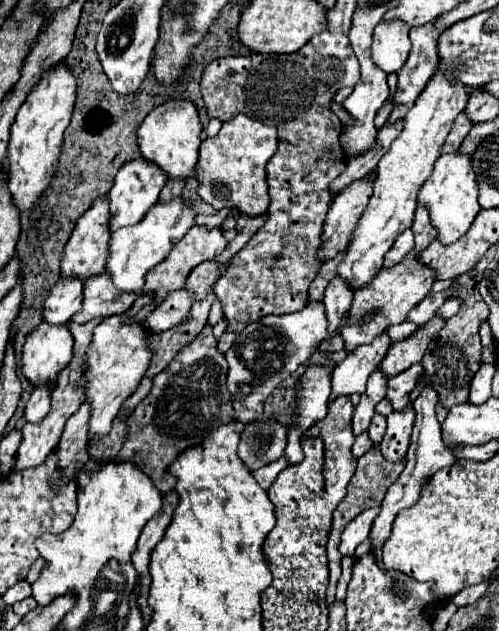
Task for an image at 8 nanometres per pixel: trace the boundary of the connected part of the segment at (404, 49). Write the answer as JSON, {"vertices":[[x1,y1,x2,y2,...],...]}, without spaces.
{"vertices":[[382,19,374,29,374,43,372,43,372,59,374,63,386,71,398,71,410,53,410,39,408,39,408,27,400,21,386,21]]}

